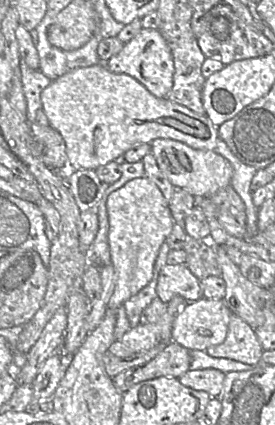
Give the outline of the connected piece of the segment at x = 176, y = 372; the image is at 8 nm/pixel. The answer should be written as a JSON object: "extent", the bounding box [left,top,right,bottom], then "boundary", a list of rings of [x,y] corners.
{"extent":[112,342,190,393],"boundary":[[[168,342],[164,349],[148,363],[128,369],[112,378],[116,389],[124,393],[132,386],[160,377],[179,378],[190,371],[190,350]]]}

